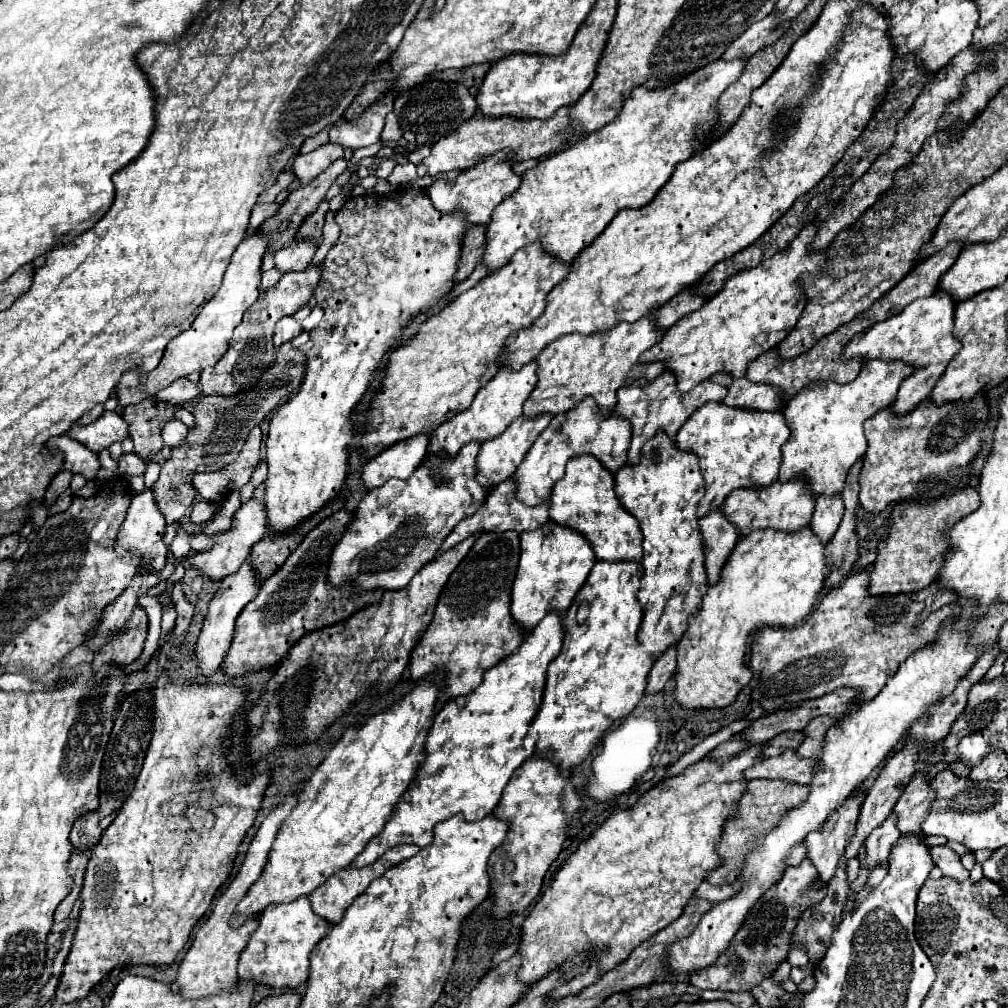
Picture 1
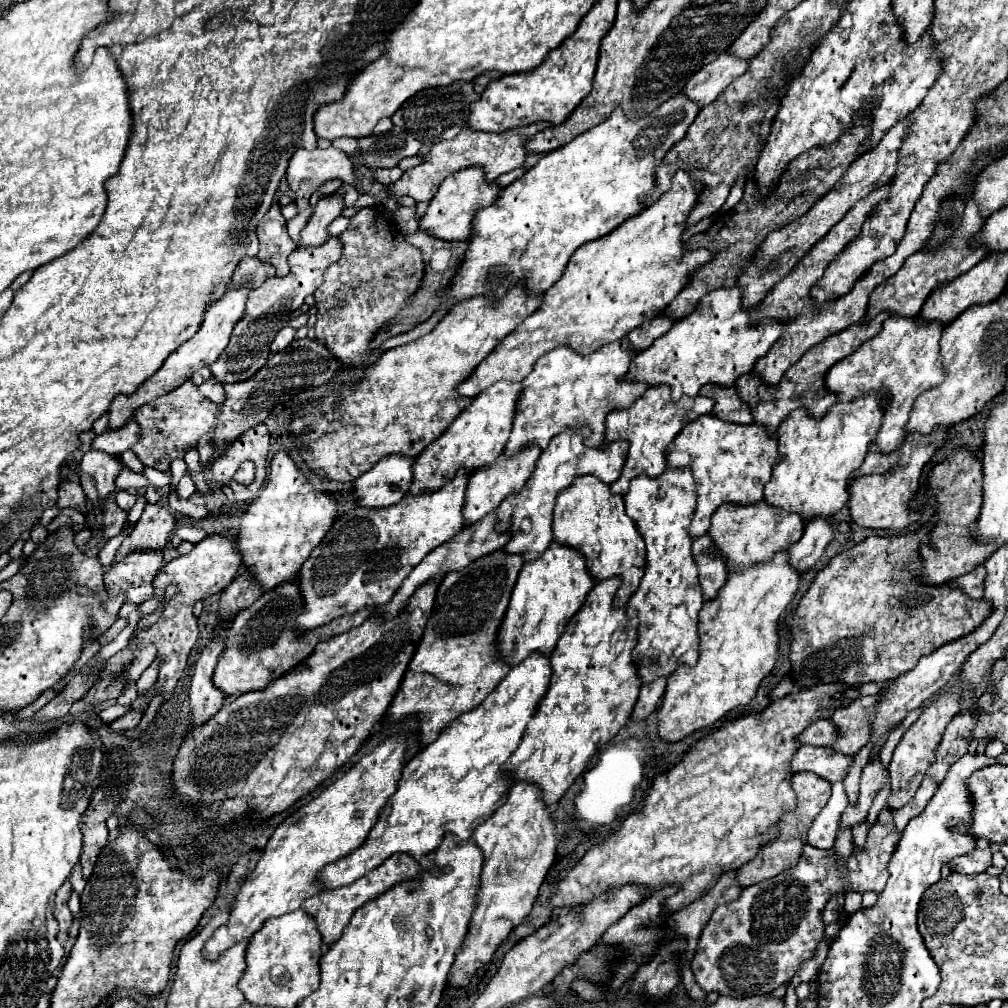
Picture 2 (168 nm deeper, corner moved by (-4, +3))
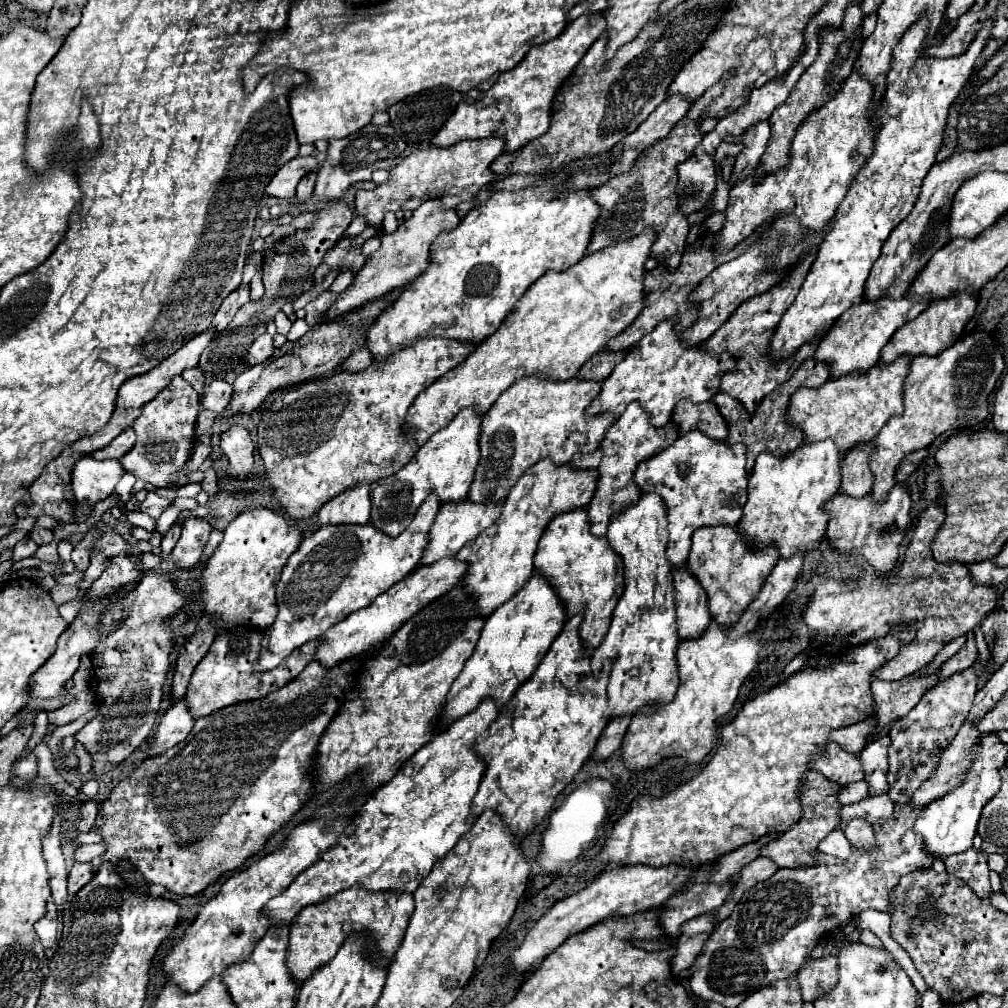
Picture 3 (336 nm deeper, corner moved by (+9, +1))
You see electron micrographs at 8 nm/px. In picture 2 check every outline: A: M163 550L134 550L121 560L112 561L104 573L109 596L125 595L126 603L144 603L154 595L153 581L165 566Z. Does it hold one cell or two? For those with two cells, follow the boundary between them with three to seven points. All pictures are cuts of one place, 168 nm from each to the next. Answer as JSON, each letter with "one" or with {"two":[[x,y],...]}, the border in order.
{"A":"one"}

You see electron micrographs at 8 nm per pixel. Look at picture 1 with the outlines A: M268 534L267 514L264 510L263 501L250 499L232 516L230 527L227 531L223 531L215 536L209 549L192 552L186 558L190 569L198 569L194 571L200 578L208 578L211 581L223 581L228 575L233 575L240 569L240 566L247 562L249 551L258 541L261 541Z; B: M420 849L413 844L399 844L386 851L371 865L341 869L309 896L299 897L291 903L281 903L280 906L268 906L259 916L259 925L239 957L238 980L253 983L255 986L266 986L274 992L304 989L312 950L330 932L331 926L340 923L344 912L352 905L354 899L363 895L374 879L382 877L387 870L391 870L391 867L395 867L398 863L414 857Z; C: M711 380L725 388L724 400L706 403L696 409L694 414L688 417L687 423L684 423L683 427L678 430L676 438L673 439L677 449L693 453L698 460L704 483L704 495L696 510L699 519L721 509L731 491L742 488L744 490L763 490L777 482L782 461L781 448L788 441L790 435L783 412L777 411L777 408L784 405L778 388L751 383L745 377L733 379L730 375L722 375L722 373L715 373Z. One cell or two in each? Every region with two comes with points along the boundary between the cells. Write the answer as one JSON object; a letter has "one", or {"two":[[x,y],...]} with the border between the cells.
{"A":"one","B":{"two":[[308,896],[311,909],[330,926]]},"C":{"two":[[720,402],[737,409],[776,410]]}}

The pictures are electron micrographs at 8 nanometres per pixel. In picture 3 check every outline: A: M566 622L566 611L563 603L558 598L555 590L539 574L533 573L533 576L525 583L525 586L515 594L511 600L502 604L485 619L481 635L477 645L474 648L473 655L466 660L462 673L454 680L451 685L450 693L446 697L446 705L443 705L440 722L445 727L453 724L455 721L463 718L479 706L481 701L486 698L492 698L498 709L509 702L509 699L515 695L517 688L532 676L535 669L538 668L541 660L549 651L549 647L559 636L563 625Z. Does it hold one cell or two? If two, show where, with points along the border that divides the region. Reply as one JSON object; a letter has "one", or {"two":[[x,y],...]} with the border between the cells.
{"A":"one"}

